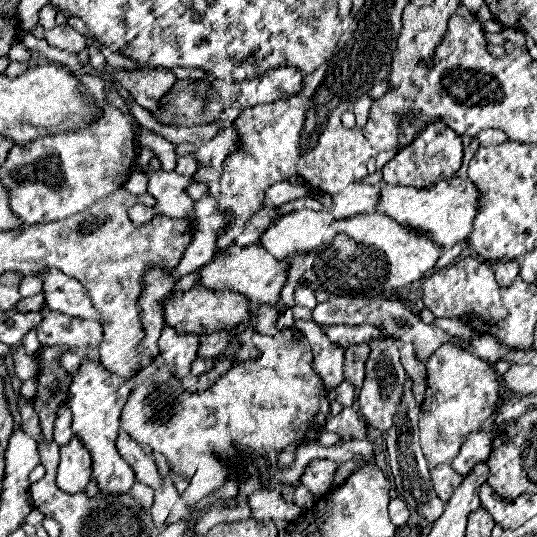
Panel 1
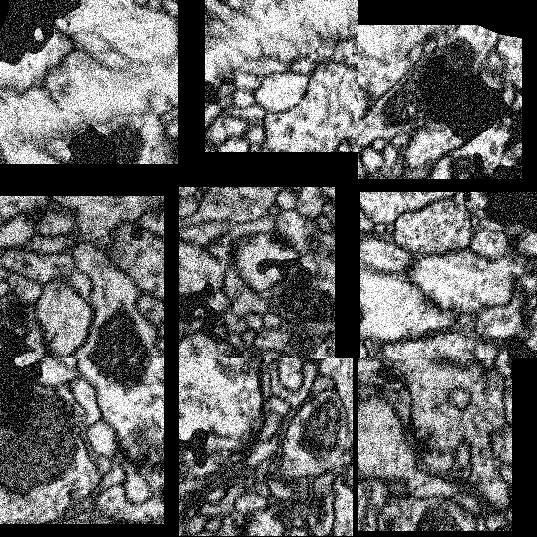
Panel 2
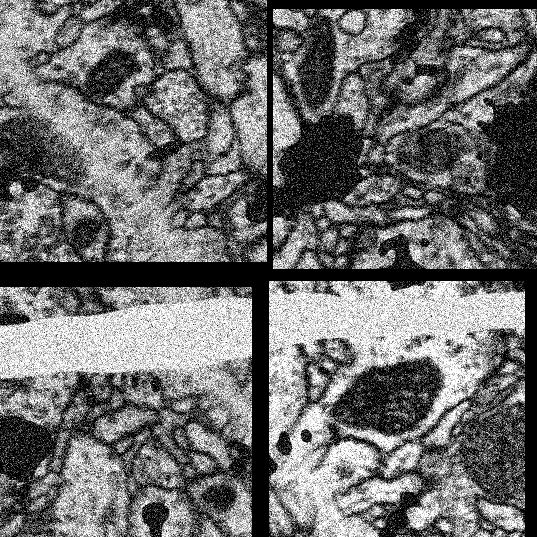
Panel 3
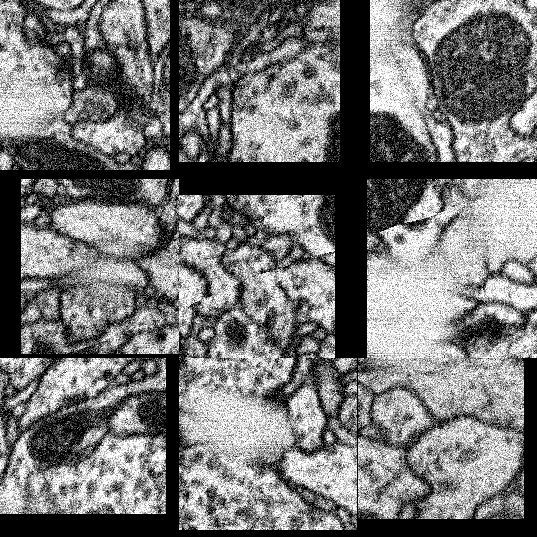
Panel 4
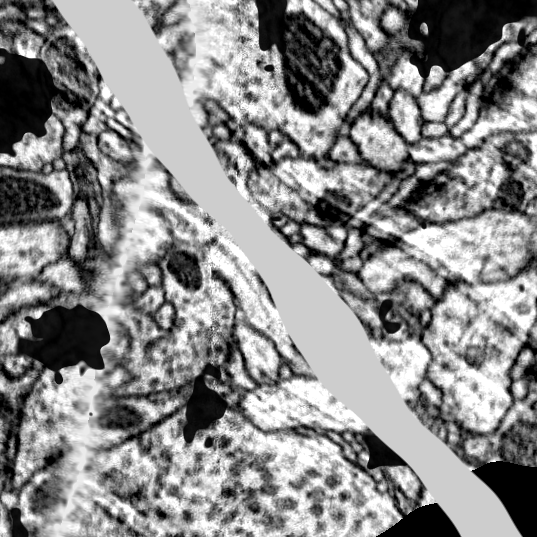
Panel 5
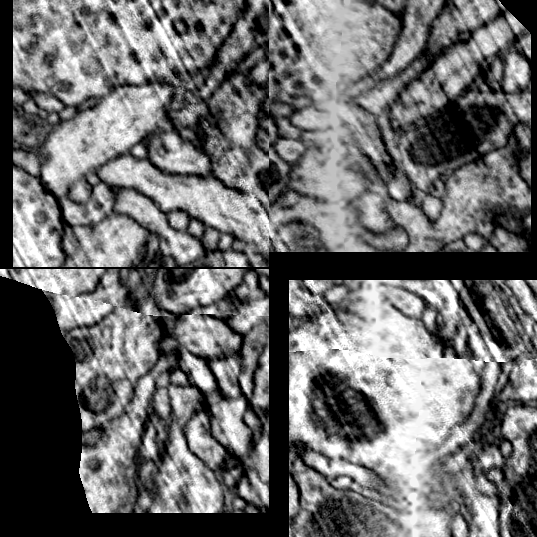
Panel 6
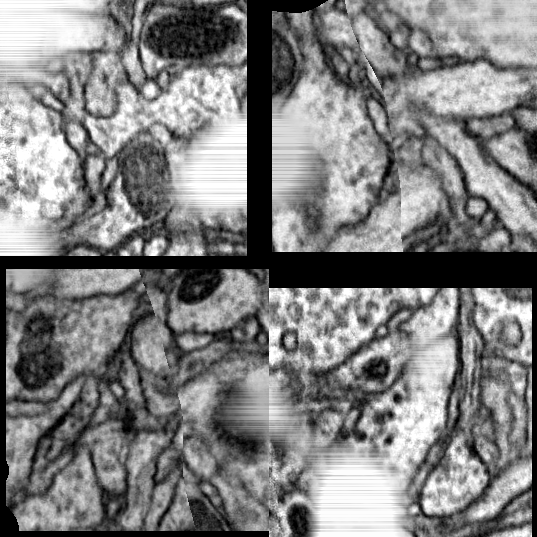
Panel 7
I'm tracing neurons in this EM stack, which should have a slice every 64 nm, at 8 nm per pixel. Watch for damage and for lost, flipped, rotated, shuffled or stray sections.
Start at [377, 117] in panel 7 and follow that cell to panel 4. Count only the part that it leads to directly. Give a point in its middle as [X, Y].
[408, 514]

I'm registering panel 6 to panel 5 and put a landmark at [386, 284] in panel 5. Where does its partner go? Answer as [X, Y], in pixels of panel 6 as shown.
[114, 230]

